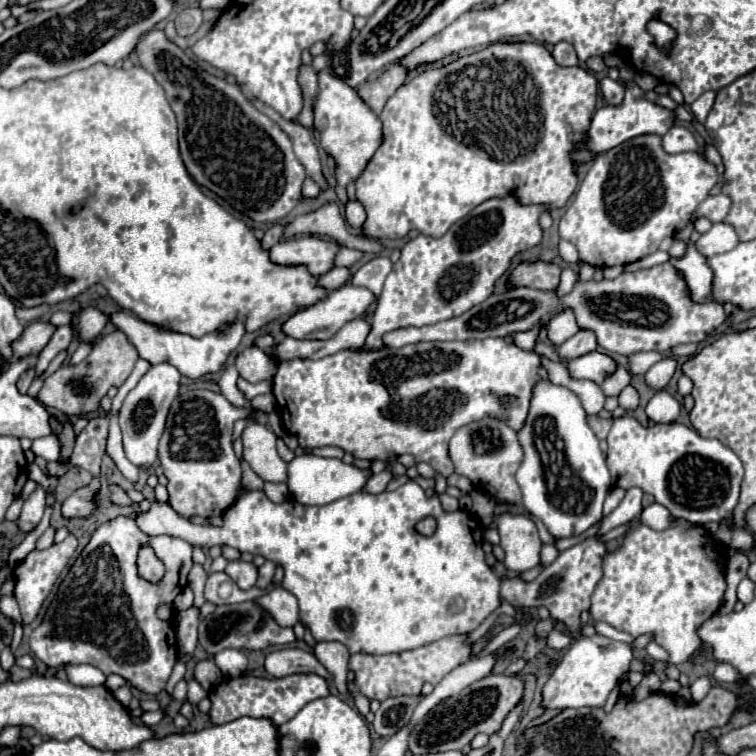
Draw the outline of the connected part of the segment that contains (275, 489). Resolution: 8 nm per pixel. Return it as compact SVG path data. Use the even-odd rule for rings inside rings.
M266 482L264 484L264 492L272 502L284 502L288 496L288 486L284 482L274 484L274 482Z

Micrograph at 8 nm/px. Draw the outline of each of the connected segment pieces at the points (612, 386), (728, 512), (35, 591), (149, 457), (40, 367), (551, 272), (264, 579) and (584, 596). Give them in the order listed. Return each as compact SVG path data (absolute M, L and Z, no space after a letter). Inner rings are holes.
M618 360L616 372L612 372L612 374L600 384L600 388L602 388L602 392L604 392L606 396L618 396L620 390L622 390L624 386L628 386L628 384L630 384L630 372L628 372L628 368Z
M632 416L616 418L606 438L606 466L618 488L642 488L652 494L658 504L666 506L672 516L694 524L706 524L732 518L738 504L744 468L740 458L720 440L702 438L684 424L642 426Z
M68 534L66 540L62 540L60 544L54 544L46 550L32 550L14 570L14 576L16 576L16 588L14 588L14 596L16 600L20 602L20 608L22 608L22 622L24 624L30 624L38 612L40 612L40 606L44 602L44 598L48 596L48 592L52 590L56 578L60 576L60 572L64 570L64 566L68 564L68 560L72 558L74 550L78 546L78 540Z
M154 364L138 382L138 386L126 396L122 410L120 410L120 430L122 430L122 444L126 458L142 468L150 470L158 460L158 440L164 432L164 422L170 410L172 400L178 396L180 388L180 372L172 364Z
M60 326L60 328L54 332L50 344L42 350L42 354L40 354L40 358L38 358L38 364L36 364L36 368L34 368L34 370L36 370L36 378L46 372L48 364L52 362L52 358L54 358L58 352L66 350L72 340L74 340L74 328L72 328L72 326Z
M548 262L520 264L510 276L510 284L538 290L552 290L554 286L558 286L558 280L560 280L560 266Z
M264 562L260 568L258 568L258 582L256 586L258 588L266 588L274 577L276 566L272 562Z
M592 536L584 542L560 552L560 556L546 566L532 582L524 582L522 578L506 578L502 580L500 600L506 600L514 608L540 608L546 606L550 616L562 622L570 632L580 630L580 612L590 608L590 594L594 592L598 580L602 578L602 558L606 556L604 544Z

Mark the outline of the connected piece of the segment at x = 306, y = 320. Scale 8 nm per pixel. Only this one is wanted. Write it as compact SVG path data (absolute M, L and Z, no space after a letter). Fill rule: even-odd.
M344 286L340 290L334 290L330 292L324 300L320 300L318 304L314 304L312 308L304 310L304 312L298 312L296 316L292 316L286 324L284 324L284 332L292 338L298 338L298 340L322 340L322 338L330 338L336 334L336 330L340 330L340 326L344 326L346 322L354 320L354 318L360 318L372 304L374 304L376 296L368 290L368 288L362 288L362 286Z

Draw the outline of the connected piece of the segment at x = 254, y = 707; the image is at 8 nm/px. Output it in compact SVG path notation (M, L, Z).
M292 674L286 678L254 678L254 676L240 676L224 680L210 692L212 710L210 718L214 724L226 724L242 716L250 718L266 718L274 726L280 726L292 720L308 702L316 698L324 698L330 694L328 680L318 674Z

